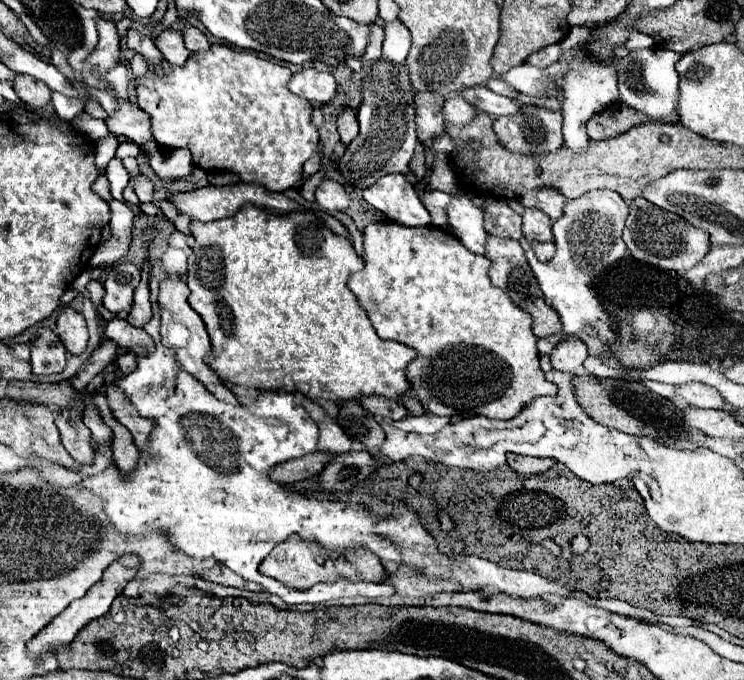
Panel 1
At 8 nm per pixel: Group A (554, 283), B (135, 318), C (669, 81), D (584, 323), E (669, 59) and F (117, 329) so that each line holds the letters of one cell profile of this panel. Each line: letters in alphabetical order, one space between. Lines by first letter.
A D
B
C E
F

